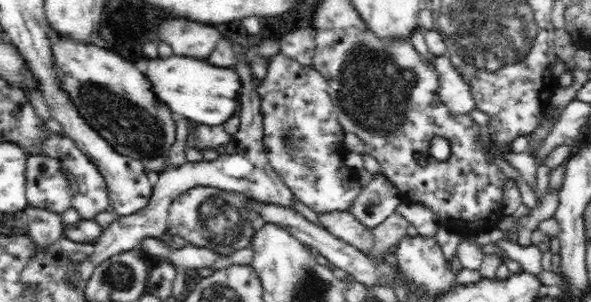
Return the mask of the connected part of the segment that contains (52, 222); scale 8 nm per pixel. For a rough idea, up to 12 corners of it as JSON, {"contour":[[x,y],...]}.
{"contour":[[30,207],[28,235],[37,250],[62,238],[62,214]]}

